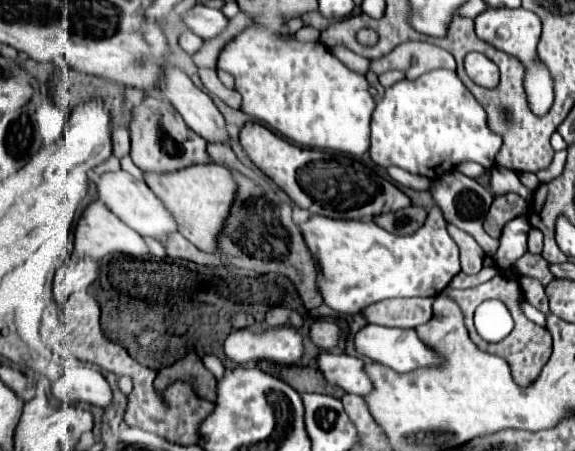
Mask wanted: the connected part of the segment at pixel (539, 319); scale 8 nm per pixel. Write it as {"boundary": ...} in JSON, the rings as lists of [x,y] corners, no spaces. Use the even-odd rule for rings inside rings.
{"boundary":[[[523,300],[523,312],[525,312],[525,316],[527,316],[529,320],[533,320],[535,324],[538,324],[542,327],[547,326],[547,320],[545,320],[545,316],[543,316],[539,310],[535,310],[531,304],[527,304],[525,300]]]}

